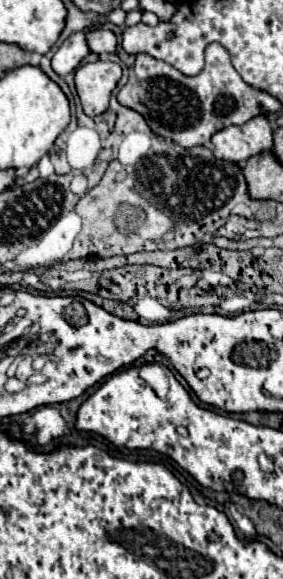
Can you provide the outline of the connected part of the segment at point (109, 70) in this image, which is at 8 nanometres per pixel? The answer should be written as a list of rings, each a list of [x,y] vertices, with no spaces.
[[[115,62],[83,64],[75,72],[75,88],[87,116],[99,116],[107,110],[111,92],[121,78],[121,66]]]

